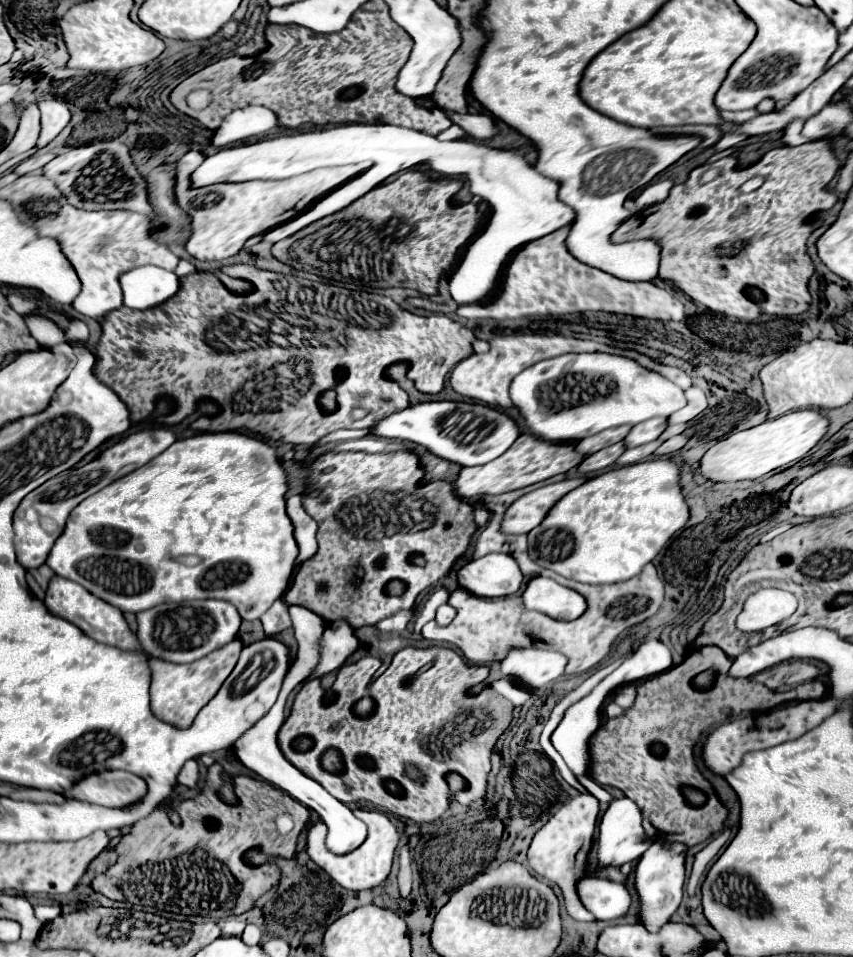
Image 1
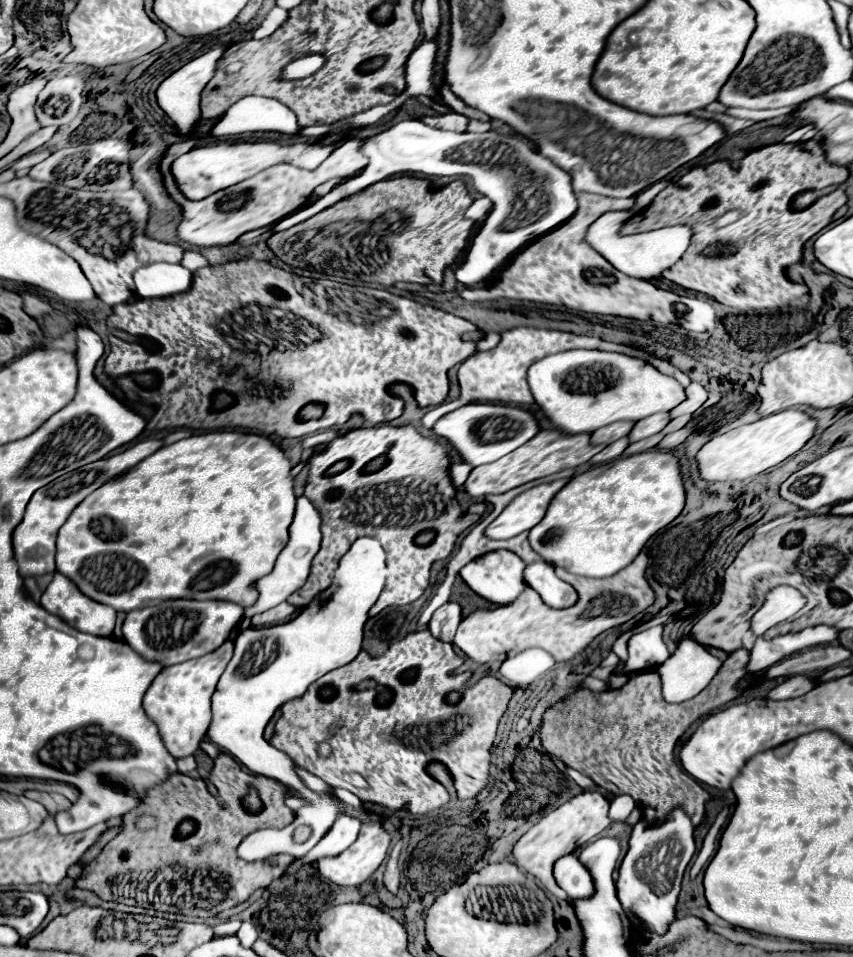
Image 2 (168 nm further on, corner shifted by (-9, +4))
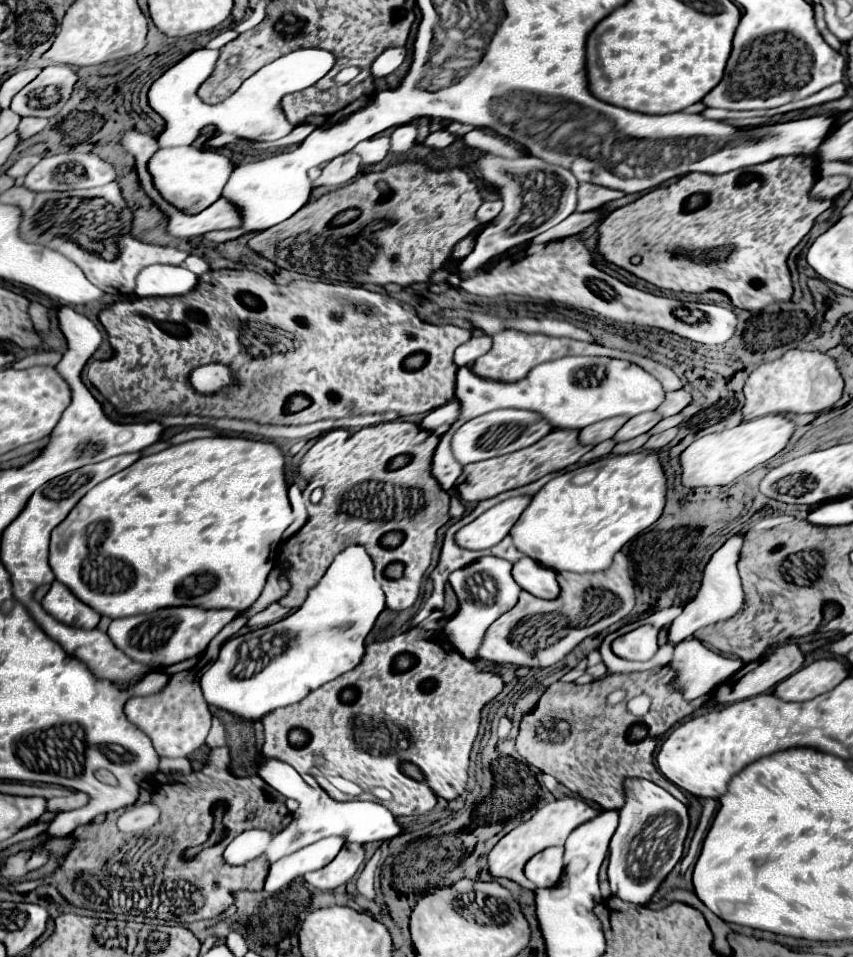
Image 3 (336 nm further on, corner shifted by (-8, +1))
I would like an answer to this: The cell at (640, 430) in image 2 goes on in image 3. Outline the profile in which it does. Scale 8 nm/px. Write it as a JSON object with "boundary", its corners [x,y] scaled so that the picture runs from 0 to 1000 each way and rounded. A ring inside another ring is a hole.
{"boundary":[[[756,431],[749,435],[742,435],[740,439],[735,439],[735,443],[719,456],[721,462],[735,462],[749,454],[761,451],[770,441],[775,441],[775,433],[773,431]]]}

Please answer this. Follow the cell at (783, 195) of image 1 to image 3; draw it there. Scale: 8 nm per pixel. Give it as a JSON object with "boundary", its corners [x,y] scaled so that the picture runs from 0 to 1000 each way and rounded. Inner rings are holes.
{"boundary":[[[918,163],[843,184],[824,180],[803,182],[787,194],[763,199],[705,230],[705,255],[700,259],[712,274],[719,274],[773,301],[815,307],[843,303],[857,311],[862,322],[890,326],[902,318],[927,313],[930,297],[923,268],[953,238],[958,226],[977,217],[977,209],[960,209],[948,203],[958,186],[958,169],[953,171],[951,163]],[[812,203],[826,203],[826,213],[822,217],[808,213]]]}

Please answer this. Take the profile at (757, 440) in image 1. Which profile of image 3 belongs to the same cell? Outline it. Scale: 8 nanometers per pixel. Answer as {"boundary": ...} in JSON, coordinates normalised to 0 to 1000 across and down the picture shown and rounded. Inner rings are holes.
{"boundary":[[[916,433],[885,437],[880,441],[869,441],[866,445],[848,451],[838,451],[815,460],[801,474],[798,474],[798,489],[801,489],[801,508],[817,510],[817,508],[852,508],[859,506],[871,495],[894,487],[906,476],[911,476],[927,460],[932,451],[932,443]]]}

